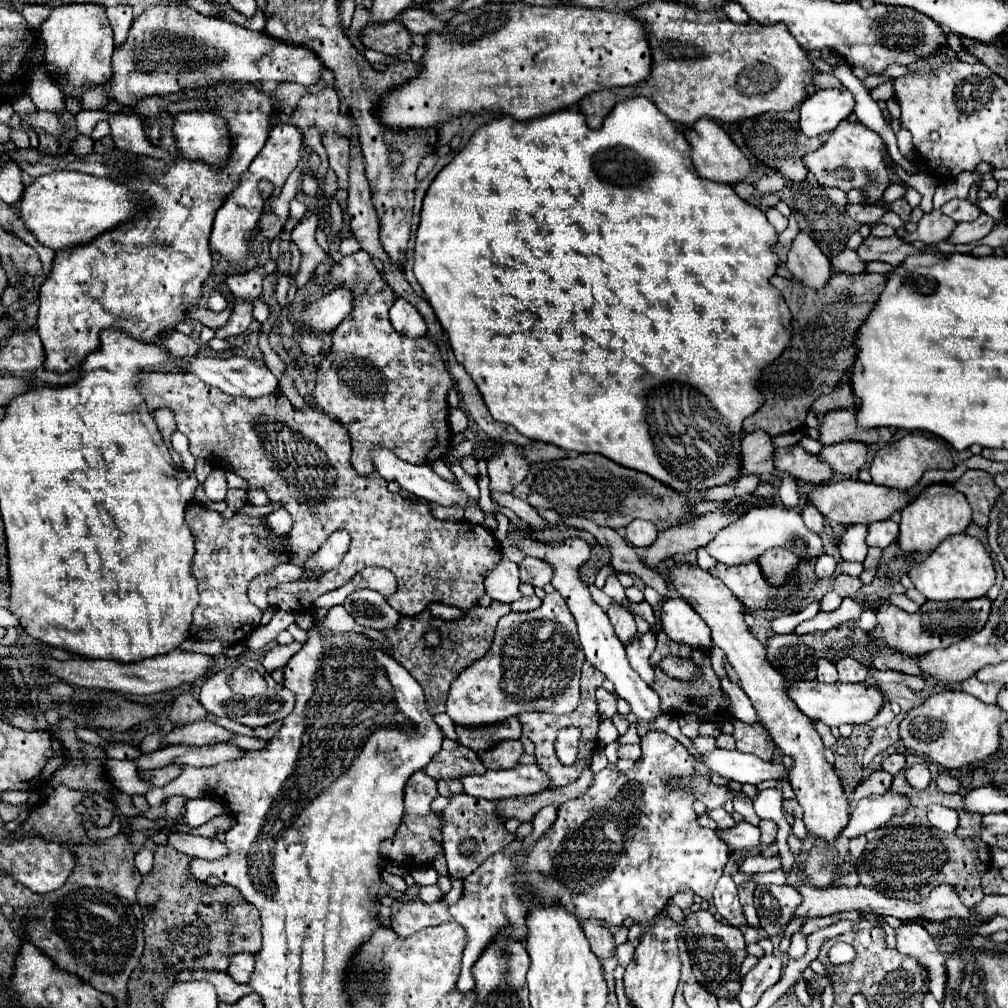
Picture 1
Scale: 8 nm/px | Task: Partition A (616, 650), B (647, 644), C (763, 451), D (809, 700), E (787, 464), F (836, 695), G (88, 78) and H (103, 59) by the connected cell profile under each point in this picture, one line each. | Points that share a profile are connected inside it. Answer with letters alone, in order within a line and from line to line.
A
B
C
D F
E
G H

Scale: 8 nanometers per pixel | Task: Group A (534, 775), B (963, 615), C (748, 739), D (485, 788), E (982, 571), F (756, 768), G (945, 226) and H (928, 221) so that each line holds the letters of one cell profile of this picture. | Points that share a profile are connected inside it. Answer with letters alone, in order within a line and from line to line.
A D
B
C
E
F
G H

